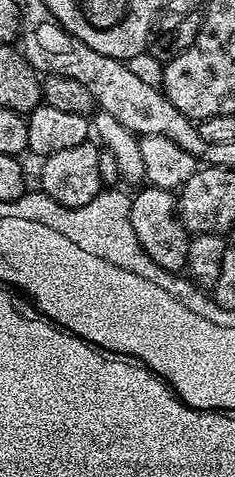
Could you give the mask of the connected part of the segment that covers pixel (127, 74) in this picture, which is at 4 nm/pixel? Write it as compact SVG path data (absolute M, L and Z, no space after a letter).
M56 21L42 23L30 38L30 44L24 45L23 51L31 68L43 74L62 74L78 79L90 89L96 101L111 104L109 111L131 133L137 136L151 133L172 135L177 145L183 146L198 160L215 151L213 144L201 138L198 127L175 110L174 104L154 83L143 82L140 73L133 71L126 63L91 50L83 40L68 33Z

